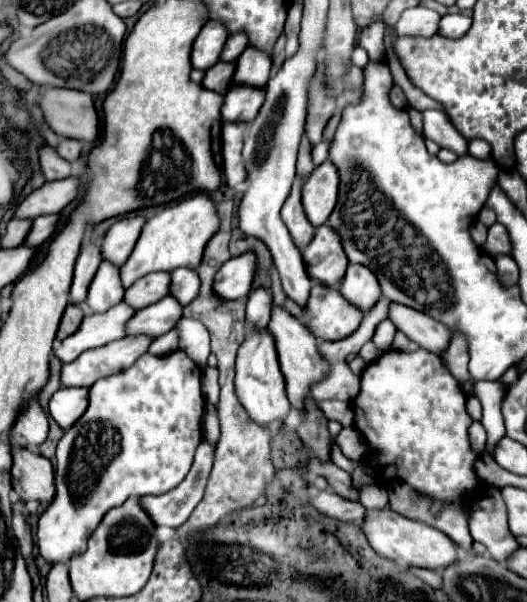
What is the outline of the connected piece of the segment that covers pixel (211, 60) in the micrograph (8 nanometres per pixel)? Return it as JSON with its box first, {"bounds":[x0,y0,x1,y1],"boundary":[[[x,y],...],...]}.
{"bounds":[192,19,230,71],"boundary":[[[218,19],[208,21],[202,27],[200,37],[194,41],[194,47],[192,47],[194,69],[208,71],[210,67],[214,67],[220,61],[220,53],[222,53],[222,47],[224,47],[228,35],[230,33],[222,21],[218,21]]]}

